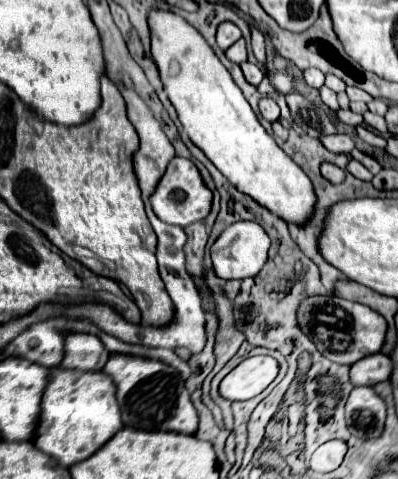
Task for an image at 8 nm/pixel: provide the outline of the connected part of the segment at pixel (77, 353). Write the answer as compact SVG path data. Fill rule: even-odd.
M68 332L64 338L64 368L78 370L100 370L104 368L110 352L102 344L102 340L94 334Z

